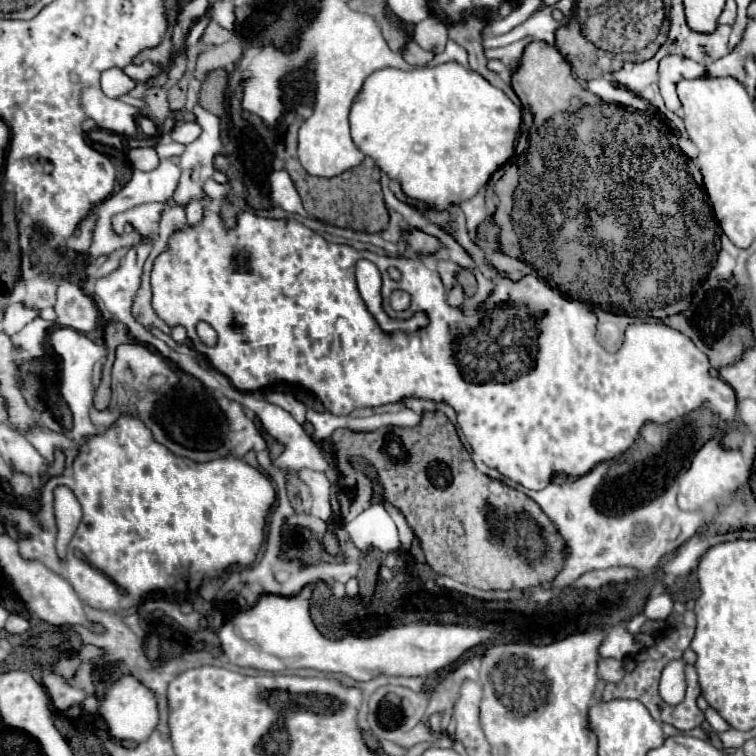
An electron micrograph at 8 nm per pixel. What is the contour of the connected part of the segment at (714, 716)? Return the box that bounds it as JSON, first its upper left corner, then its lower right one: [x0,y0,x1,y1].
[705,707,729,731]

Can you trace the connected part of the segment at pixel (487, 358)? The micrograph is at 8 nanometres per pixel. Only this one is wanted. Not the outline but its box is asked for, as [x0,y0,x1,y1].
[151,211,735,489]

